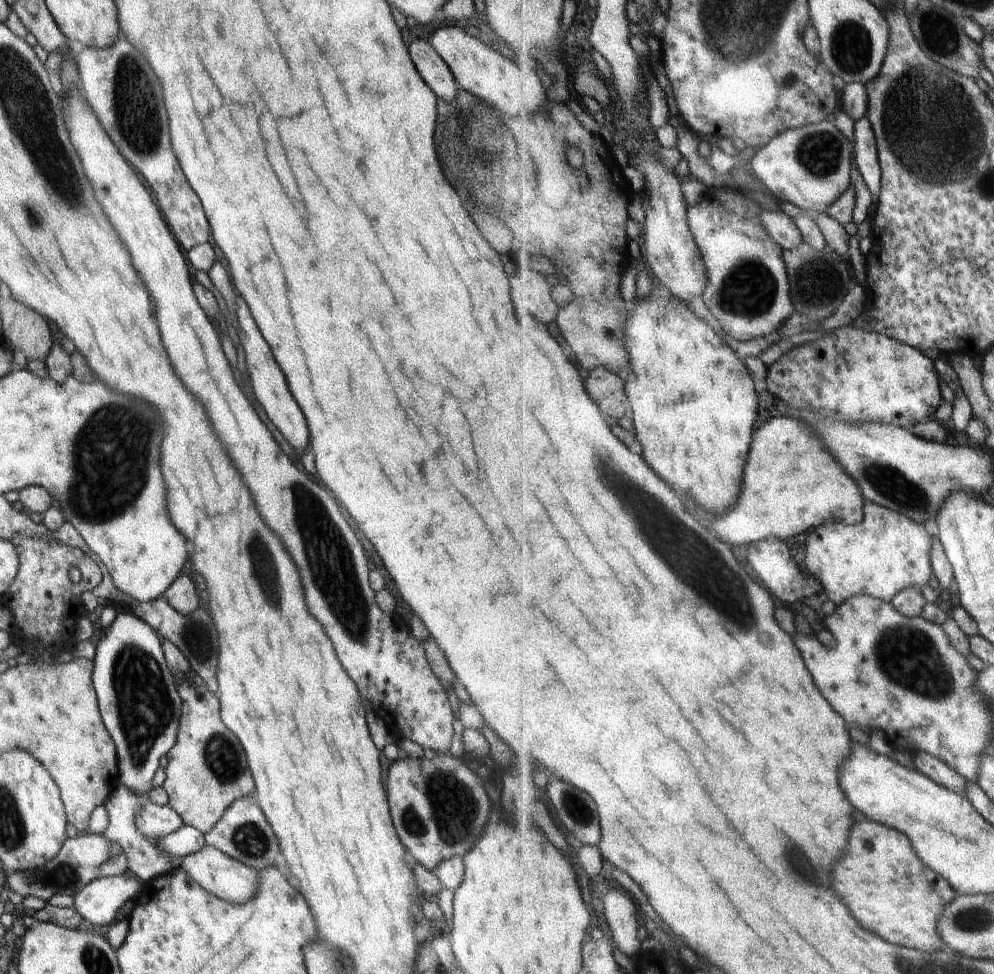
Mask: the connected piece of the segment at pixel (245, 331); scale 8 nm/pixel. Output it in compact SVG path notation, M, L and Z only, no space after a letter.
M236 296L236 320L238 321L237 331L245 352L244 358L247 362L253 396L260 403L260 406L264 408L272 424L279 429L282 436L288 441L288 444L294 448L295 452L301 458L302 452L309 446L306 420L304 420L298 404L294 402L294 398L292 398L292 394L290 394L290 390L288 390L288 384L286 384L284 374L280 372L278 364L274 362L274 356L272 356L272 352L270 352L268 342L266 342L266 340L262 338L262 334L258 332L254 320L252 320L252 316L250 316L250 310L248 310L246 302L244 302L240 296Z

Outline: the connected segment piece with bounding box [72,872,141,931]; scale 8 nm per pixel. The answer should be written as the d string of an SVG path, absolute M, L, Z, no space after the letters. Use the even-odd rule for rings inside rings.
M128 873L100 877L73 895L72 908L82 915L89 928L104 930L116 921L119 909L138 896L141 884Z

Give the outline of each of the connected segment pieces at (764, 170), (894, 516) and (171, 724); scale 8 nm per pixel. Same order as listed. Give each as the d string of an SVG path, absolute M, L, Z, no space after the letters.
M833 120L801 126L787 130L772 139L772 142L758 151L752 160L753 172L760 177L779 201L791 202L811 214L826 212L843 197L852 186L852 158L855 156L855 144L847 140L844 132Z
M867 501L866 517L862 524L828 522L810 534L810 538L807 539L808 552L806 552L804 568L814 574L814 579L821 582L829 600L839 605L856 595L872 595L886 602L892 602L903 590L912 587L921 588L930 582L932 574L935 574L931 559L932 545L935 545L935 537L923 523L918 523L907 514Z
M118 612L113 623L106 628L98 628L97 636L95 639L96 652L93 658L93 673L92 682L94 685L94 690L97 694L97 705L103 720L106 725L107 731L113 738L115 749L117 752L117 770L118 770L118 784L124 783L130 788L136 789L143 796L143 804L148 800L147 792L152 789L151 780L158 770L158 760L162 756L167 756L170 749L176 744L177 734L179 733L179 722L181 717L181 710L183 708L183 700L180 698L179 692L177 691L177 686L174 684L172 679L172 670L167 665L165 654L162 650L162 644L160 643L160 638L158 638L157 632L148 626L143 620L140 620L136 615L128 612Z

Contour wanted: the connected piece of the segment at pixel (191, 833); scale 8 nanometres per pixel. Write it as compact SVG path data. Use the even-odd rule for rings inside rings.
M184 825L180 830L167 837L157 838L154 845L169 855L185 857L200 852L207 845L207 842L199 830Z

